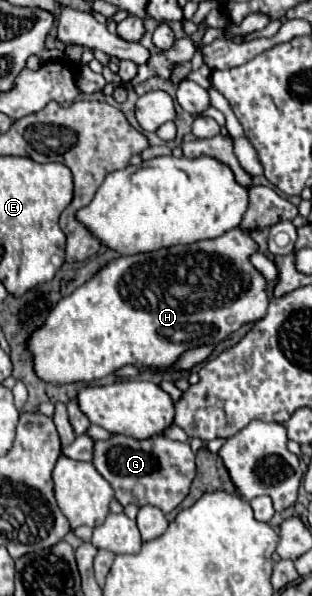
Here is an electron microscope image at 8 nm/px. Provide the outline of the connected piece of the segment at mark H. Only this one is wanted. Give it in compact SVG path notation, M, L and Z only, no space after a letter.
M233 228L213 240L115 258L85 286L61 298L45 324L27 338L25 348L33 354L35 374L49 384L91 382L127 364L137 368L171 366L189 348L223 342L245 322L257 322L267 312L267 280L249 264L253 252L257 252L257 244L251 236Z

